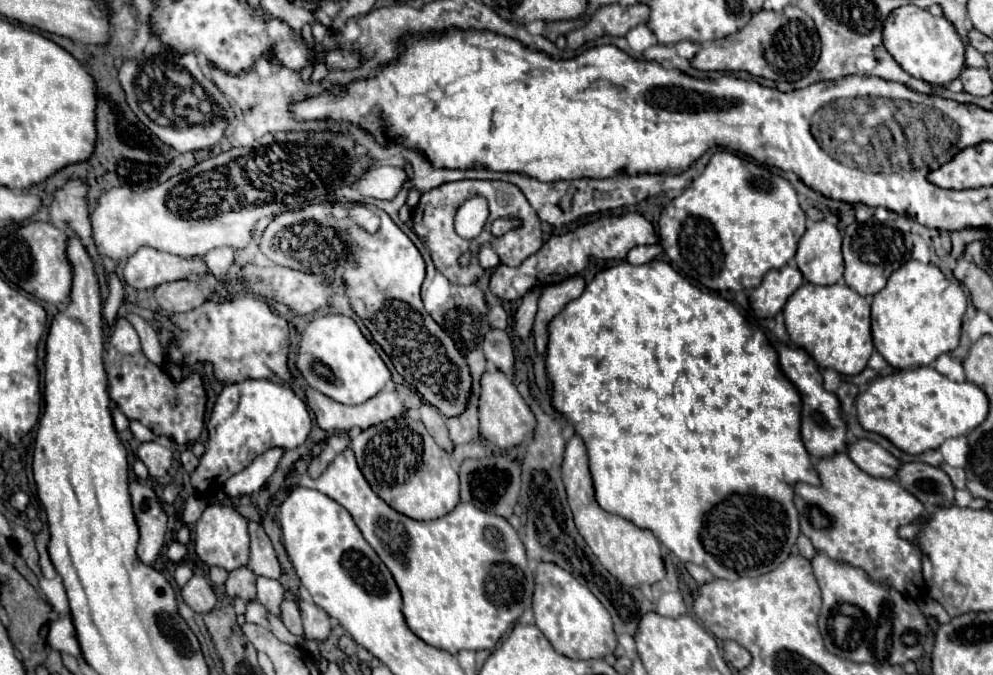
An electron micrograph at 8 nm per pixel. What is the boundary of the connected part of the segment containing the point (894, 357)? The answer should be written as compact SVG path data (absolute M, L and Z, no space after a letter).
M911 259L895 269L887 285L873 297L871 335L875 349L895 369L931 365L941 353L959 345L965 307L967 297L959 283L949 281L937 265Z

